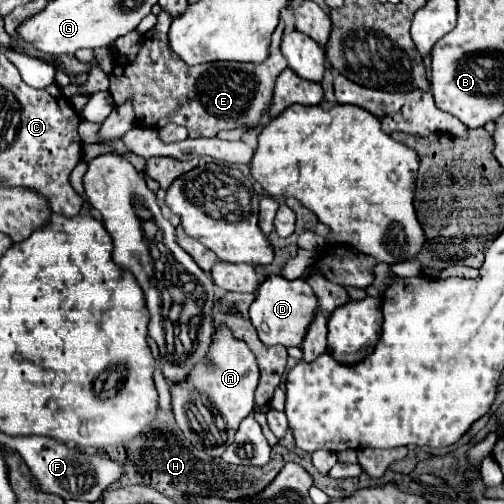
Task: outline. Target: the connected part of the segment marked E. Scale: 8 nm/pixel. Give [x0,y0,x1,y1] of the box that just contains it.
[109,12,287,138]

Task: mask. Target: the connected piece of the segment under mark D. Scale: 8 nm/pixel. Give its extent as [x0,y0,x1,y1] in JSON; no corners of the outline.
[251,276,319,346]

